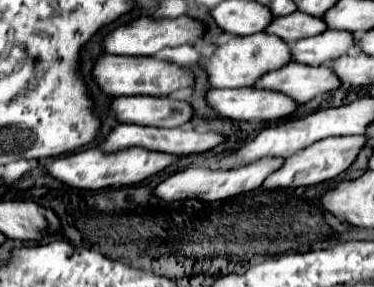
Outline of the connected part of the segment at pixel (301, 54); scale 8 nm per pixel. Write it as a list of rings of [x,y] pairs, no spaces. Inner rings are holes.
[[[324,31],[314,37],[296,41],[290,47],[292,61],[304,65],[322,65],[328,63],[352,49],[354,35],[348,31]]]

